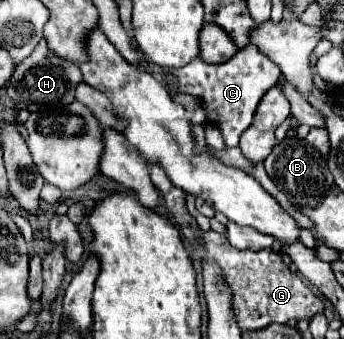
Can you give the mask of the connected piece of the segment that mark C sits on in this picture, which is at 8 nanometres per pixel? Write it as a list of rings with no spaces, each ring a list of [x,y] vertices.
[[[246,45],[230,61],[220,65],[194,59],[192,63],[188,63],[188,67],[164,69],[164,73],[172,73],[178,79],[180,93],[190,93],[204,101],[202,105],[208,111],[208,121],[222,131],[226,147],[238,145],[240,135],[252,125],[260,99],[268,89],[278,85],[282,75],[280,67],[276,67],[276,63],[272,63],[264,53],[260,53],[256,45]]]

